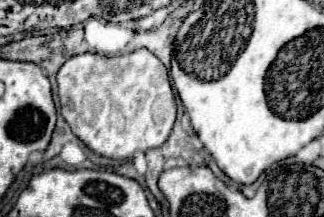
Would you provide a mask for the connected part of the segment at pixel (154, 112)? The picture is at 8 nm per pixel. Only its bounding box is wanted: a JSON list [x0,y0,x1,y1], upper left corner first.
[57,48,177,160]

